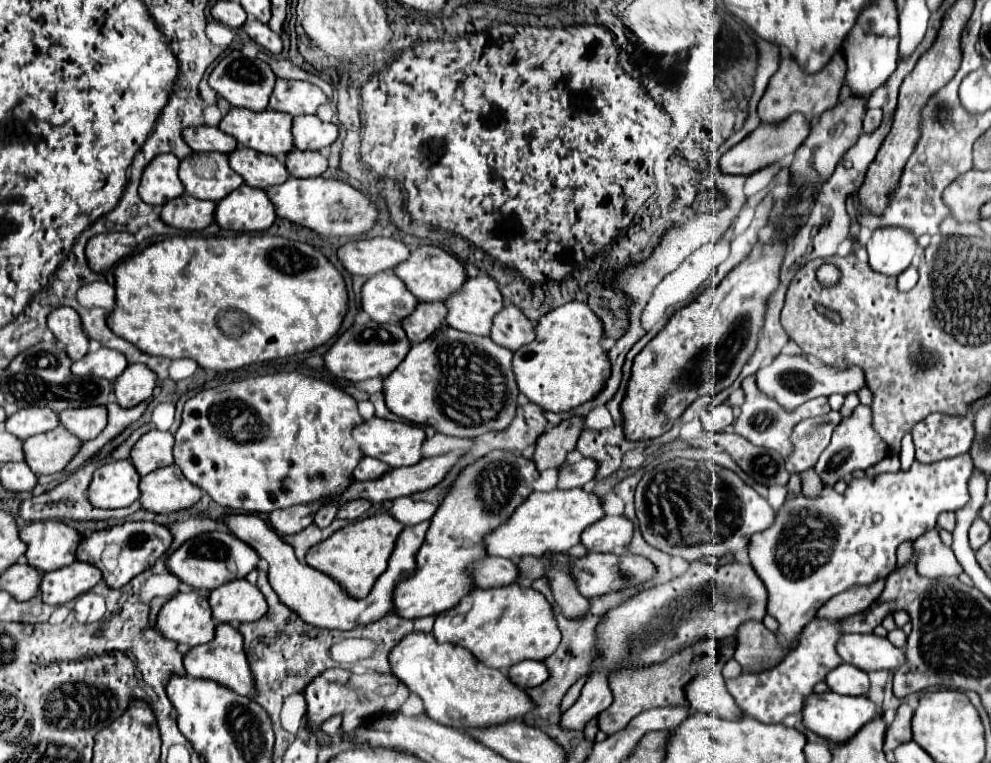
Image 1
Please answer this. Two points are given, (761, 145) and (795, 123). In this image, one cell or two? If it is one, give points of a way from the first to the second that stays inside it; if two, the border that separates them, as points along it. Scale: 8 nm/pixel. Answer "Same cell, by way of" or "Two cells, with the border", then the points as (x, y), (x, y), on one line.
Same cell, by way of (778, 138)

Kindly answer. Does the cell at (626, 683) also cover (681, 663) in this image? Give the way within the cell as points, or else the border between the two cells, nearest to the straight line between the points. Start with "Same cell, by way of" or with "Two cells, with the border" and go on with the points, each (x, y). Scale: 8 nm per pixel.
Same cell, by way of (654, 674)

